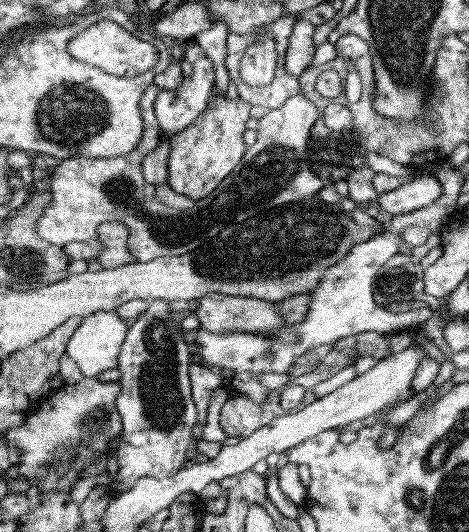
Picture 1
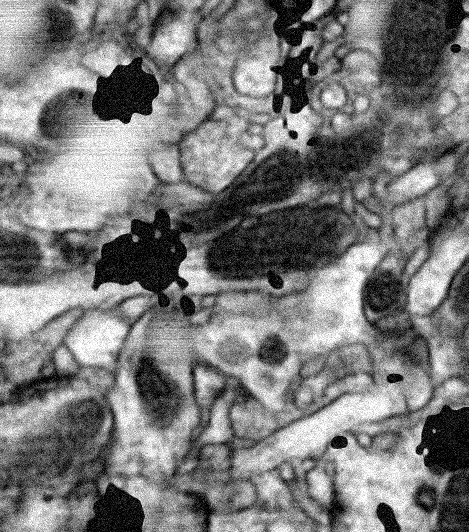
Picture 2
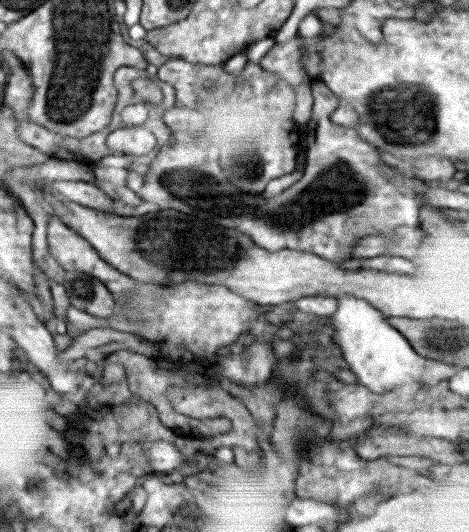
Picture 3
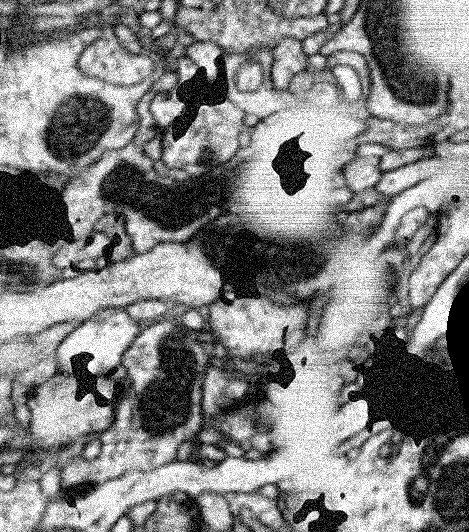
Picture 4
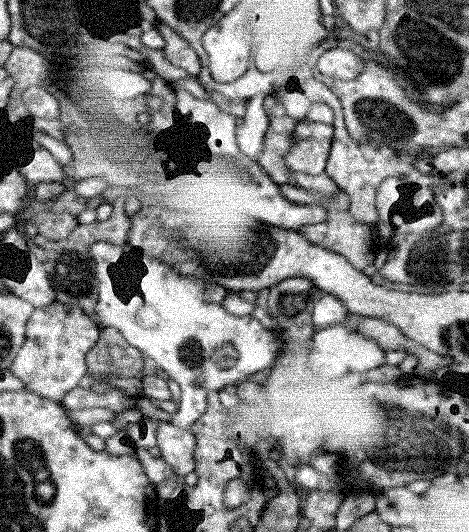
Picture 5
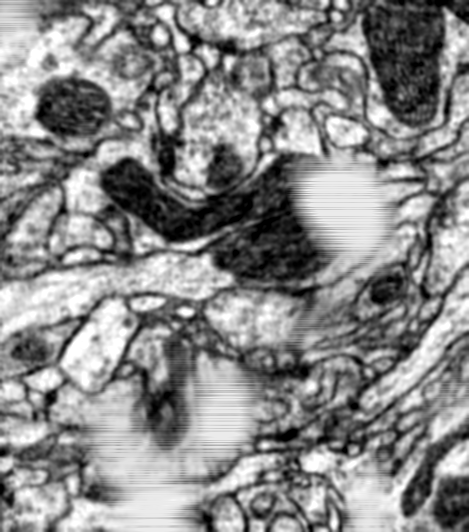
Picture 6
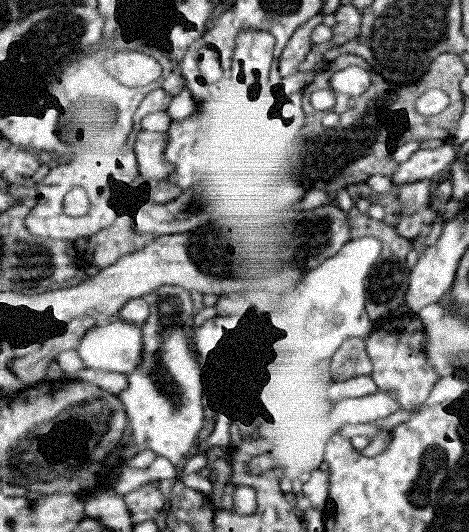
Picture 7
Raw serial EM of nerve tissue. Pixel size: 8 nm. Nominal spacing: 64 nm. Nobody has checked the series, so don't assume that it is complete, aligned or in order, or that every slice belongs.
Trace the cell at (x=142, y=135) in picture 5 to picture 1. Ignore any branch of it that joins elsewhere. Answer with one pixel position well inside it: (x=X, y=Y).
(x=331, y=154)

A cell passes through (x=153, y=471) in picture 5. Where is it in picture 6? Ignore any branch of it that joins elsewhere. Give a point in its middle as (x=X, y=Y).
(x=313, y=501)

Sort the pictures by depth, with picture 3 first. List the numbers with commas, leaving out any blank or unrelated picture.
3, 6, 4, 1, 2, 7, 5

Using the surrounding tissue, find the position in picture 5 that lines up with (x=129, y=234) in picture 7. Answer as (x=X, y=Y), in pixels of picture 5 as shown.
(x=333, y=232)

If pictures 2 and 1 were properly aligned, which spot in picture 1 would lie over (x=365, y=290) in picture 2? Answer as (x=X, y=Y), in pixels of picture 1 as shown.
(x=374, y=282)

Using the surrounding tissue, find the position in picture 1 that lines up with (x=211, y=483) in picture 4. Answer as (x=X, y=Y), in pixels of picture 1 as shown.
(x=211, y=476)

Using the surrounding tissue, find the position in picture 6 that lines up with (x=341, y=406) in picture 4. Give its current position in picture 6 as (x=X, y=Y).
(x=340, y=396)

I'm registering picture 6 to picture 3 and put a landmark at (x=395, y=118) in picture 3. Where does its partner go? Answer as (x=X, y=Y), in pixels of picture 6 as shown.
(x=78, y=110)

